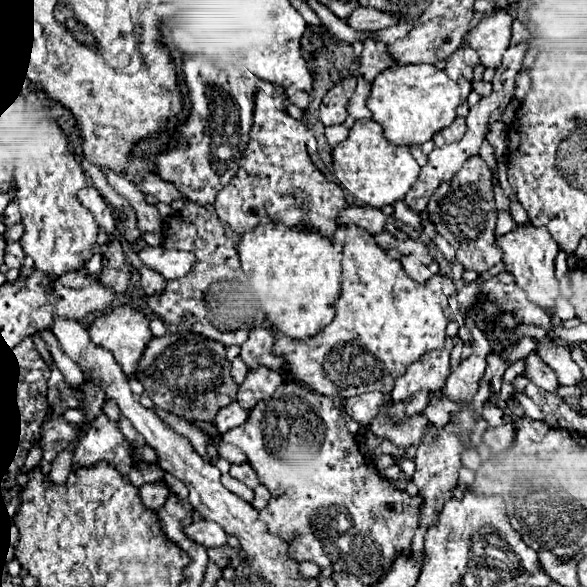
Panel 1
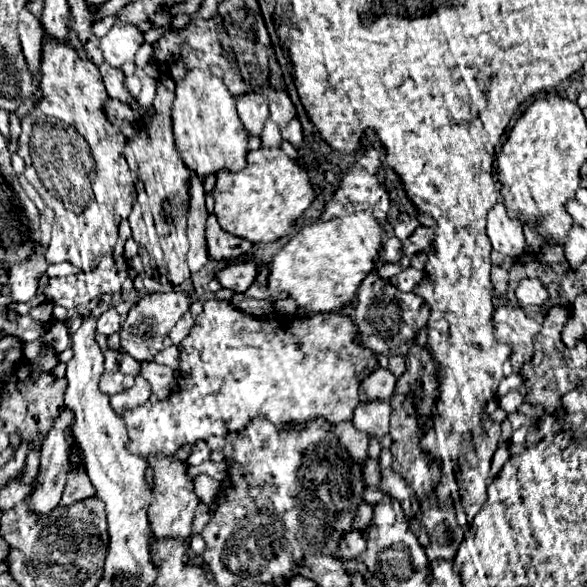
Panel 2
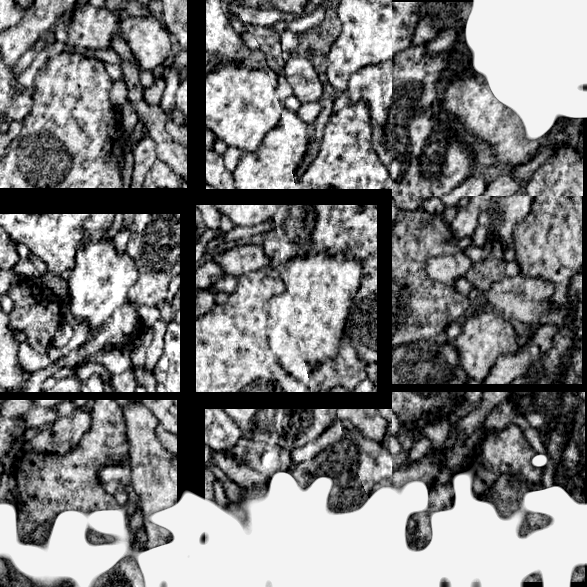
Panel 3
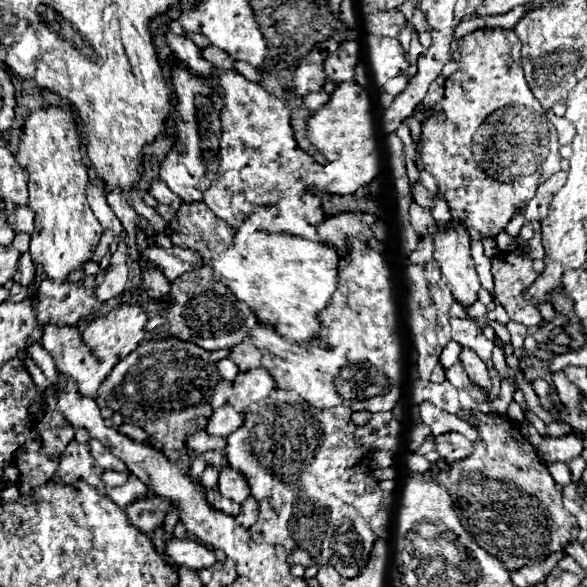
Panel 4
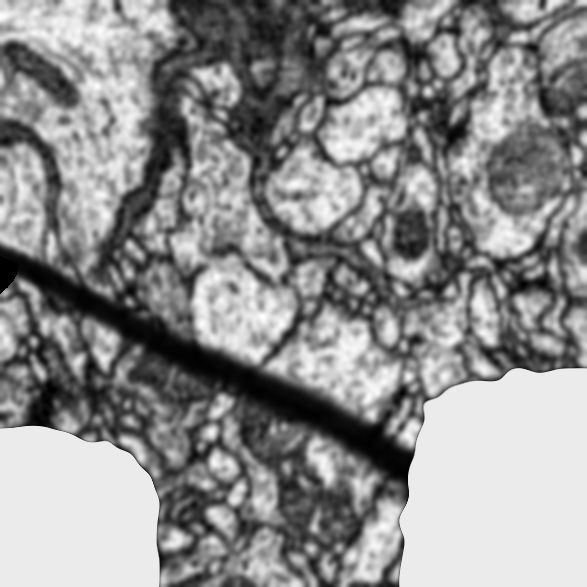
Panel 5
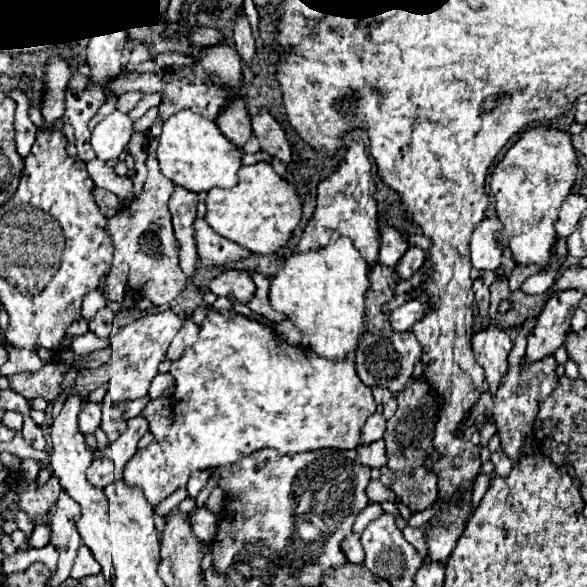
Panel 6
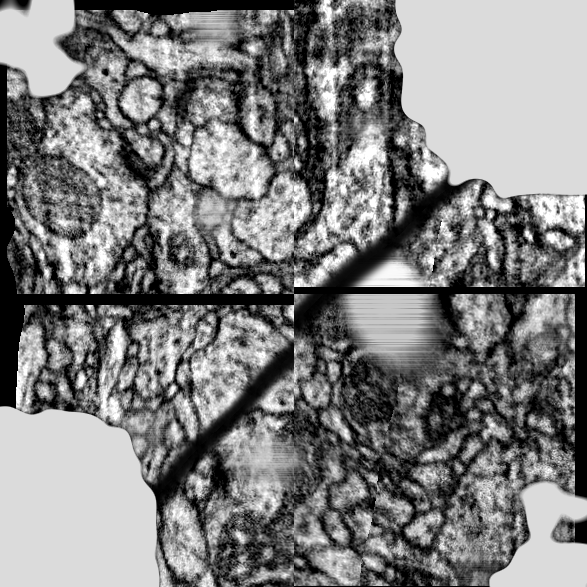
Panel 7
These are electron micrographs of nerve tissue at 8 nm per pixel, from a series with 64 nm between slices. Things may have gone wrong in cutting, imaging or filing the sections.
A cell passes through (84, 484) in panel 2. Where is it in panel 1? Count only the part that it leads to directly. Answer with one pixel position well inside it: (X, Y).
(501, 438)

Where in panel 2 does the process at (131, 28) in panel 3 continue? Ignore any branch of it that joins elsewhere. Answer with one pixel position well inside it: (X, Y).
(123, 40)

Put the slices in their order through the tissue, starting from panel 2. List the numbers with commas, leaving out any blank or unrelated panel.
2, 6, 7, 5, 4, 1, 3

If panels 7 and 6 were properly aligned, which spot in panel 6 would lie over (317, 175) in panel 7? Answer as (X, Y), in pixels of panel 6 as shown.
(306, 181)

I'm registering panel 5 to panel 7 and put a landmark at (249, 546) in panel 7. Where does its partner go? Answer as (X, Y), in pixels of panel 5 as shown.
(329, 502)

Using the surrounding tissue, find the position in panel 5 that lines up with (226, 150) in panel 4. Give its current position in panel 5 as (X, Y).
(193, 196)

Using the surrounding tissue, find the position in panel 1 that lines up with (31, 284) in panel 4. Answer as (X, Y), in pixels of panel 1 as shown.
(27, 273)

